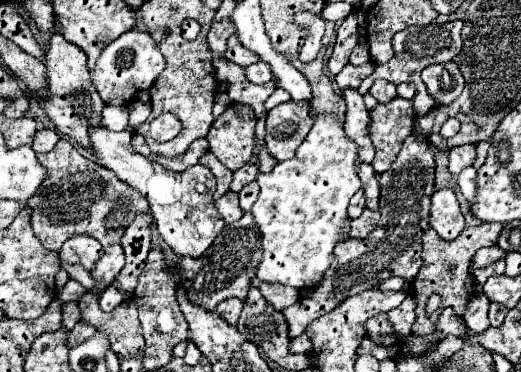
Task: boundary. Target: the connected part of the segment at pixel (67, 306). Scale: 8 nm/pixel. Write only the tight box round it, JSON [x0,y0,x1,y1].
[62,303,80,331]

